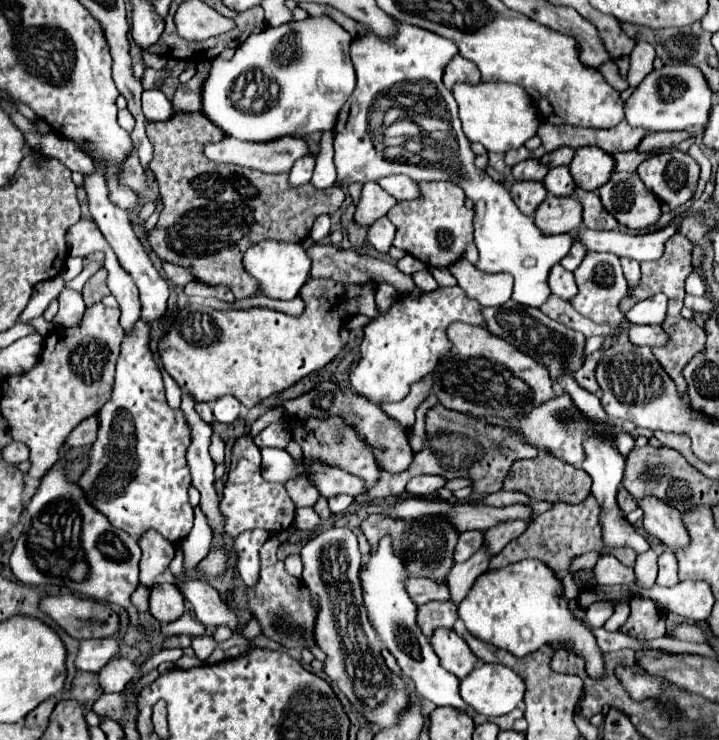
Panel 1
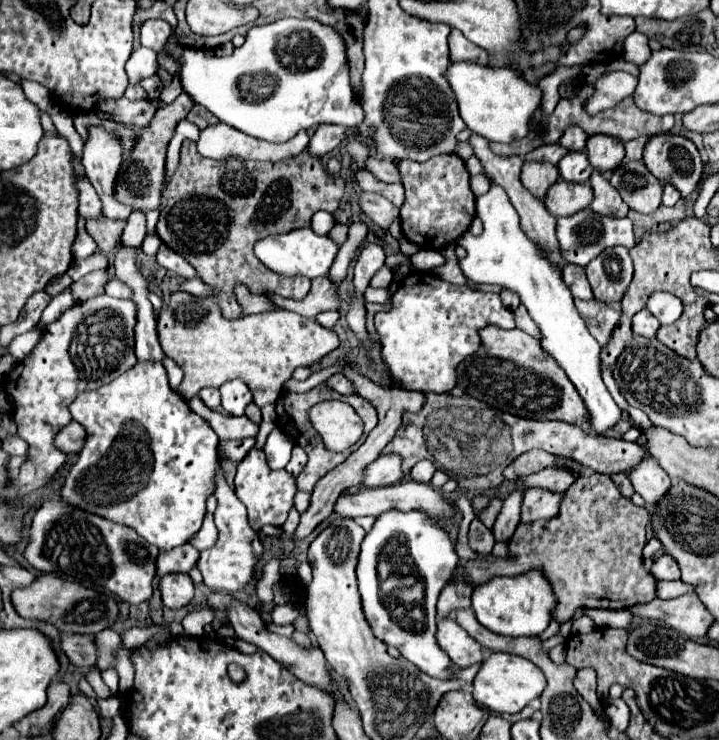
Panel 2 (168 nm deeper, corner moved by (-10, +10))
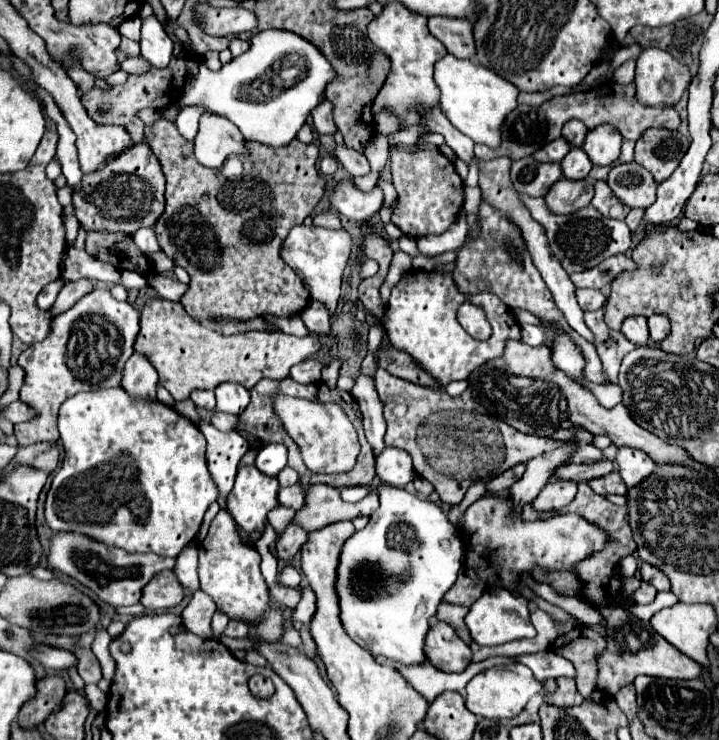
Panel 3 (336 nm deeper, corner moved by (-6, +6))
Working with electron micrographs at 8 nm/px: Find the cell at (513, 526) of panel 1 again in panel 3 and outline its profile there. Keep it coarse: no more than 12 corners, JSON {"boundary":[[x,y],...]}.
{"boundary":[[551,479],[533,501],[537,511],[561,511],[575,499],[575,481]]}

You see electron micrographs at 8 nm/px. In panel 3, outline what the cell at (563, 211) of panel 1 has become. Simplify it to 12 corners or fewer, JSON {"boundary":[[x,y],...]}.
{"boundary":[[561,177],[545,197],[559,215],[583,209],[593,199],[591,179]]}

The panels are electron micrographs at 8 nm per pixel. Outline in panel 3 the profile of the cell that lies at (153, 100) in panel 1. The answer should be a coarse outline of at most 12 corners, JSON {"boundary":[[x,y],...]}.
{"boundary":[[141,17],[141,55],[167,67],[173,41],[151,17]]}

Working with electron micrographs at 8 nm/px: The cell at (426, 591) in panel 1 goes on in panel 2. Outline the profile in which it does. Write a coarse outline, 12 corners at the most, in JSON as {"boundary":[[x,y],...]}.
{"boundary":[[581,475],[551,519],[519,525],[509,557],[461,561],[471,587],[543,567],[559,599],[655,599],[645,507]]}

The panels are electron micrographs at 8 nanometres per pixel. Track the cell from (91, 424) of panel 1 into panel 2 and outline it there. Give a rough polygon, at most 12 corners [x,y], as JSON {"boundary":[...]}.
{"boundary":[[71,421],[55,437],[65,453],[79,453],[87,431]]}

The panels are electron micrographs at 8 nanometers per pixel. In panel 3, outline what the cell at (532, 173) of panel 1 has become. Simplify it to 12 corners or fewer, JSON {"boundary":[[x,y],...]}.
{"boundary":[[563,137],[533,153],[537,161],[561,161],[571,149]]}

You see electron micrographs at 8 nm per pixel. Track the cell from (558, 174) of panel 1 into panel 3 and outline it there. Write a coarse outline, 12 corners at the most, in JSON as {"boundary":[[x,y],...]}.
{"boundary":[[581,147],[561,161],[567,179],[585,179],[593,165]]}

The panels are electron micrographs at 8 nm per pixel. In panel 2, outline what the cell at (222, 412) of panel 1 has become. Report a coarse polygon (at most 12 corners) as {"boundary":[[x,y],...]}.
{"boundary":[[239,379],[219,387],[221,407],[243,415],[251,403],[249,387]]}

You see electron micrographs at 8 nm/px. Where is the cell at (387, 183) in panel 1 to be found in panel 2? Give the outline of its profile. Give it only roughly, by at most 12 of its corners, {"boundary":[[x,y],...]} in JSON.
{"boundary":[[367,159],[367,169],[385,183],[401,183],[397,163]]}

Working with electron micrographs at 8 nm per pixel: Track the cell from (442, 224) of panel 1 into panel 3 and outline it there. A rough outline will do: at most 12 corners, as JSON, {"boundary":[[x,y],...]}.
{"boundary":[[389,147],[409,237],[441,235],[463,207],[463,181],[439,149]]}

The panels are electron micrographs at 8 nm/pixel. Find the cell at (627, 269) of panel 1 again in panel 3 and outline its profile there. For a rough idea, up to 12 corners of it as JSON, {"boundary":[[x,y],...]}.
{"boundary":[[523,197],[569,275],[627,253],[631,231],[591,205],[555,215]]}

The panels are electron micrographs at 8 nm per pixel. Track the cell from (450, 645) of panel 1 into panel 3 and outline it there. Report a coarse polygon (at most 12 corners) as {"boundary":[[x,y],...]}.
{"boundary":[[451,625],[429,627],[423,653],[433,667],[461,673],[469,645]]}

